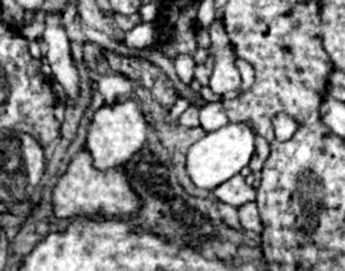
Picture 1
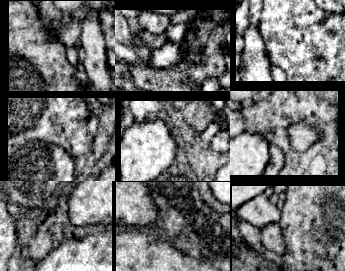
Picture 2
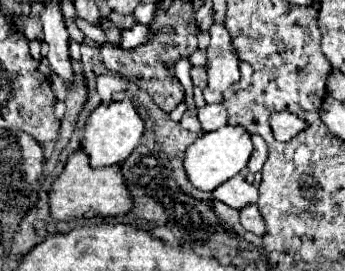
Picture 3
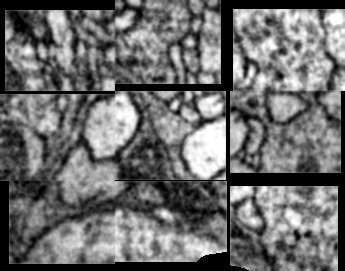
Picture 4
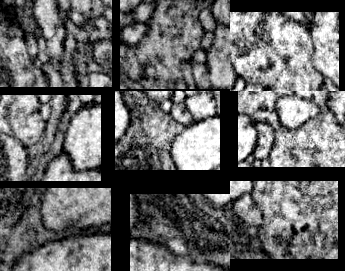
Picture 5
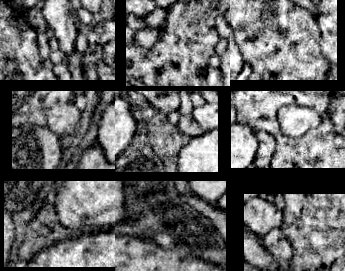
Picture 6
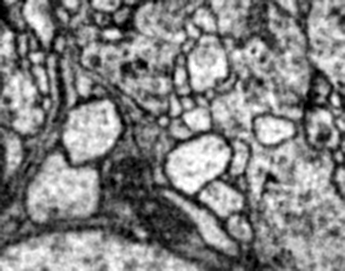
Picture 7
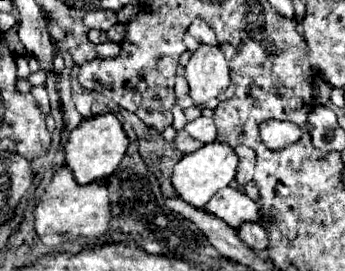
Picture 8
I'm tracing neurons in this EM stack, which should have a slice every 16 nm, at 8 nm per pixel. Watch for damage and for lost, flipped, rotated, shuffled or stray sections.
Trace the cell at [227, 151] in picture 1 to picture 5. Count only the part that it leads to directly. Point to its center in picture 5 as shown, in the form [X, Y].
[211, 143]

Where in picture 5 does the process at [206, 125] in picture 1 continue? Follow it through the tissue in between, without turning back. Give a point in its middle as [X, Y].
[202, 107]

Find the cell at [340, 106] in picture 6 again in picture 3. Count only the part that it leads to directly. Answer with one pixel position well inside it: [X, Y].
[340, 121]

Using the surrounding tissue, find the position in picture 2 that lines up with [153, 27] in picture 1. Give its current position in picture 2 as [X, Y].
[182, 47]

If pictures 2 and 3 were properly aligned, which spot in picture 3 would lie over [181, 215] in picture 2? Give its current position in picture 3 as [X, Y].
[159, 203]

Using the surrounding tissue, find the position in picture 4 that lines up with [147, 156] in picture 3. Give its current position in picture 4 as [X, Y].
[146, 146]

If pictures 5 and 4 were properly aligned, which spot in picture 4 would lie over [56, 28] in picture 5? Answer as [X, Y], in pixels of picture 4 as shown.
[66, 33]

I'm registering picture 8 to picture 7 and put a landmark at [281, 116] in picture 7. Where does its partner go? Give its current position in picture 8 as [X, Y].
[286, 119]

